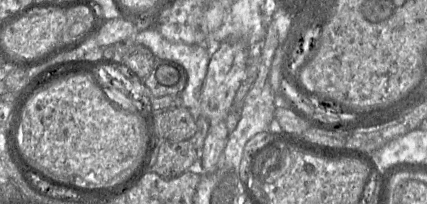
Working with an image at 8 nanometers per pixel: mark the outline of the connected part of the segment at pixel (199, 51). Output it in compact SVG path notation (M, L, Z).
M138 28L133 37L133 43L148 48L155 58L172 61L184 69L187 82L180 96L183 107L187 108L195 118L196 113L200 113L200 90L214 47L170 42L156 29L141 30Z

